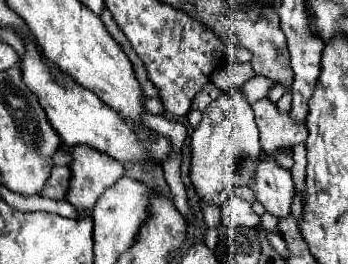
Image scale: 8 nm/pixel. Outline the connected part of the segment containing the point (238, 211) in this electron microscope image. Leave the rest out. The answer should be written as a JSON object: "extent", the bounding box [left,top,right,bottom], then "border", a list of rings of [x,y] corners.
{"extent":[222,195,260,227],"border":[[[234,195],[226,201],[226,205],[222,205],[222,223],[226,227],[256,227],[260,217],[252,211],[250,203]]]}

